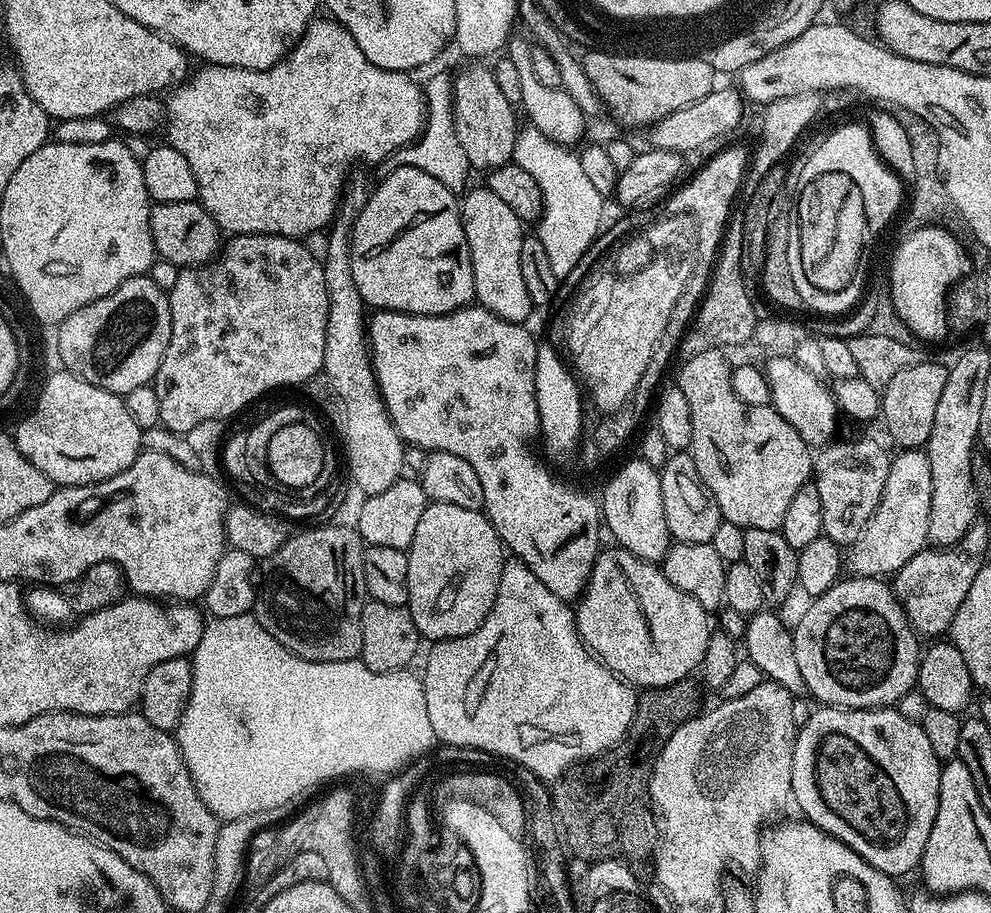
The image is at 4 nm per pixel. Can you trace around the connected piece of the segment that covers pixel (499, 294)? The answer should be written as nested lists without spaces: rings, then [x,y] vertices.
[[[480,186],[473,192],[465,191],[462,196],[460,205],[460,217],[464,223],[466,230],[466,246],[470,246],[470,262],[472,263],[472,273],[474,274],[474,297],[475,303],[479,307],[490,310],[498,318],[502,318],[506,322],[514,322],[515,324],[524,324],[527,316],[534,311],[534,305],[530,294],[526,294],[526,282],[522,278],[522,242],[526,235],[525,221],[518,218],[518,214],[514,214],[514,210],[510,210],[510,206],[506,206],[506,202],[502,202],[502,198],[497,198],[487,186]]]

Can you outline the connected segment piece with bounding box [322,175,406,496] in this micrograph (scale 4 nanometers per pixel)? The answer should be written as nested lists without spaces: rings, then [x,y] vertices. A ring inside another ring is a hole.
[[[353,175],[344,185],[344,194],[336,205],[336,214],[327,229],[328,249],[322,252],[328,317],[326,318],[326,354],[322,372],[333,380],[336,404],[344,415],[344,448],[348,451],[351,483],[367,492],[368,496],[386,490],[386,486],[401,479],[406,445],[384,409],[384,399],[372,369],[372,358],[366,331],[366,305],[358,286],[354,286],[352,265],[352,228],[358,214],[366,206],[370,183],[364,176]]]

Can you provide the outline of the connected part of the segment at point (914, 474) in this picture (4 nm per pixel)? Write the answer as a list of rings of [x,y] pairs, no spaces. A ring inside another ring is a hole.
[[[919,448],[897,451],[891,457],[882,498],[870,522],[866,522],[866,530],[858,534],[854,543],[847,545],[847,571],[858,576],[888,578],[902,570],[914,554],[924,551],[929,543],[930,494],[934,494],[934,486],[927,451]]]

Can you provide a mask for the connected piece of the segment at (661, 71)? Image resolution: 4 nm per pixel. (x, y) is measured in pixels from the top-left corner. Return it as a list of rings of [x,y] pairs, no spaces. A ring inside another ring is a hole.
[[[593,50],[582,56],[586,78],[600,96],[600,103],[620,120],[628,124],[657,124],[666,114],[682,110],[711,92],[714,87],[712,68],[700,60],[689,63],[663,63],[656,60],[612,60],[603,56],[600,50]]]

